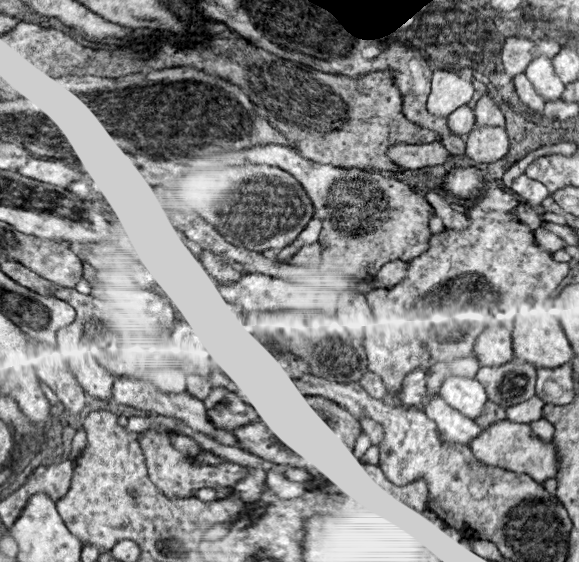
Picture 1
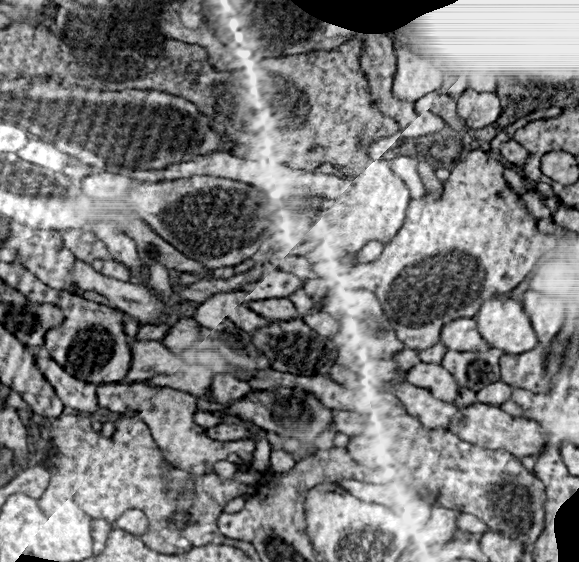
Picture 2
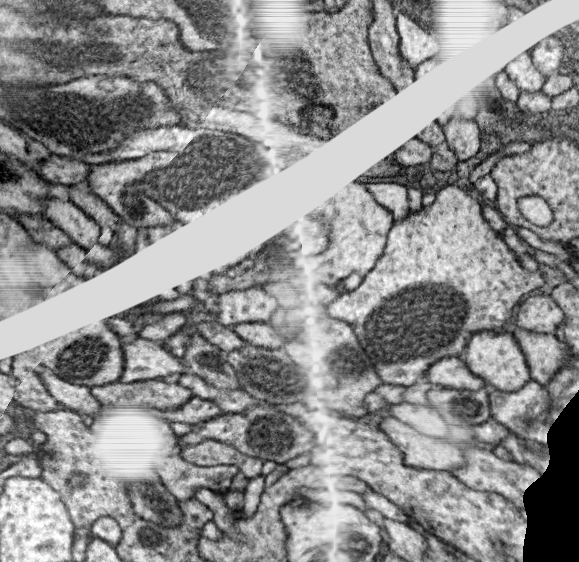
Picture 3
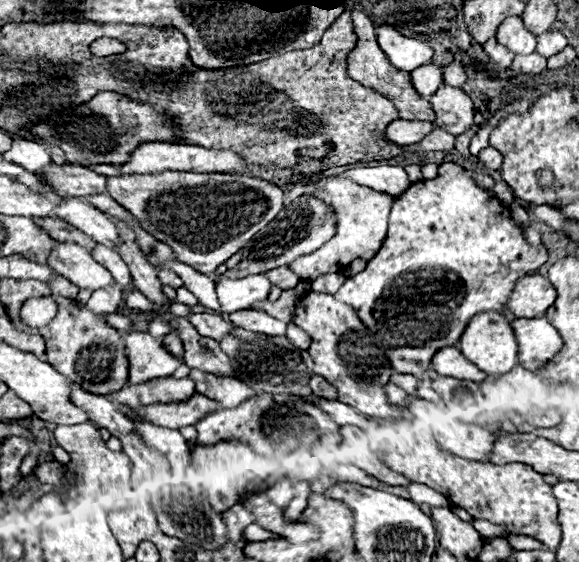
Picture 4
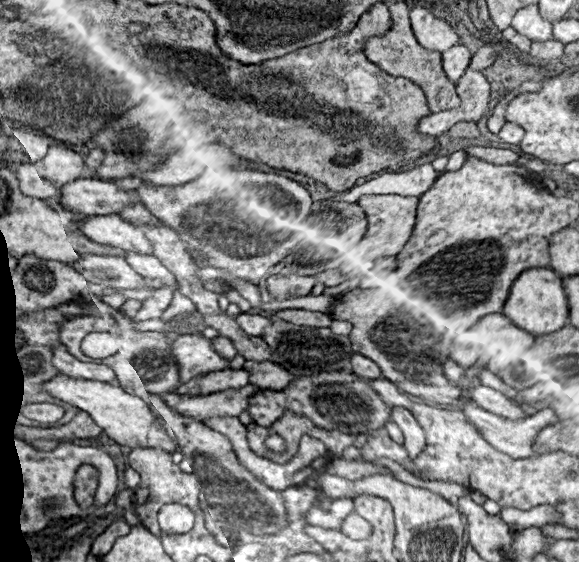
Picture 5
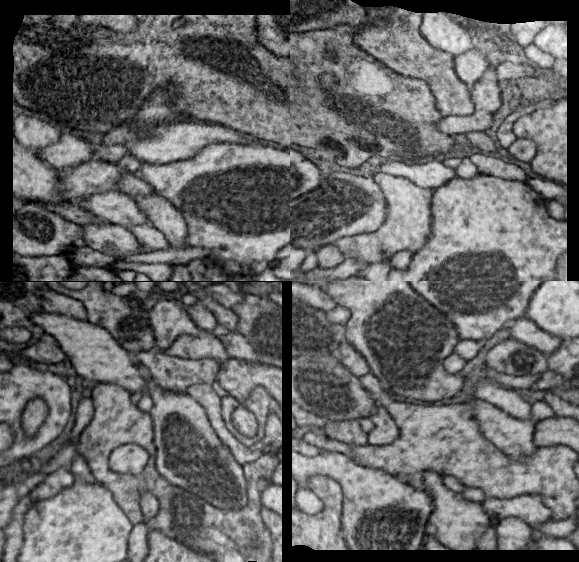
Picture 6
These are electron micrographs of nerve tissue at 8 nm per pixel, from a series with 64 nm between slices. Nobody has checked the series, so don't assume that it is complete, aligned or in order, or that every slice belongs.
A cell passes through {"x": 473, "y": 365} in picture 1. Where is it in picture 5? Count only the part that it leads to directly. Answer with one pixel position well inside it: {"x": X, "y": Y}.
{"x": 487, "y": 378}

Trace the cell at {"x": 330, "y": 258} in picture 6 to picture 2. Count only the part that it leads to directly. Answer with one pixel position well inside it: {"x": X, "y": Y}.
{"x": 296, "y": 265}

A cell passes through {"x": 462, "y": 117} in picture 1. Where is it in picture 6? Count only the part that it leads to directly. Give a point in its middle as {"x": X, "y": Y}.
{"x": 469, "y": 66}

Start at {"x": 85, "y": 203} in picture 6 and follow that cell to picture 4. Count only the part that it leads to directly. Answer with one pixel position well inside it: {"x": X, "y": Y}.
{"x": 94, "y": 223}

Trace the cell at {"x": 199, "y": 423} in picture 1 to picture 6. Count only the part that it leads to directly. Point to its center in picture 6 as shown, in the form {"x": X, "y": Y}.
{"x": 207, "y": 345}

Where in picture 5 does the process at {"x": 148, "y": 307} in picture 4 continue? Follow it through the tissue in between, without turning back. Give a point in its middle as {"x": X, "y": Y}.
{"x": 182, "y": 304}

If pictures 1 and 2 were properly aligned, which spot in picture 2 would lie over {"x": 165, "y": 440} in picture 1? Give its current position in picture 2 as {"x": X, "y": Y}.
{"x": 176, "y": 415}

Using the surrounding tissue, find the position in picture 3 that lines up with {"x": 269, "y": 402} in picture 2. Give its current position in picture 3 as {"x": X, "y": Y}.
{"x": 247, "y": 426}

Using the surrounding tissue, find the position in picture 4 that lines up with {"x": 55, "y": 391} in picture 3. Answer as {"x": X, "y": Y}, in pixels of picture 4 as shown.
{"x": 75, "y": 400}

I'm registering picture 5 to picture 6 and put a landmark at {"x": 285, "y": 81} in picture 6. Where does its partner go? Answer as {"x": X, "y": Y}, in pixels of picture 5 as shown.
{"x": 255, "y": 89}

